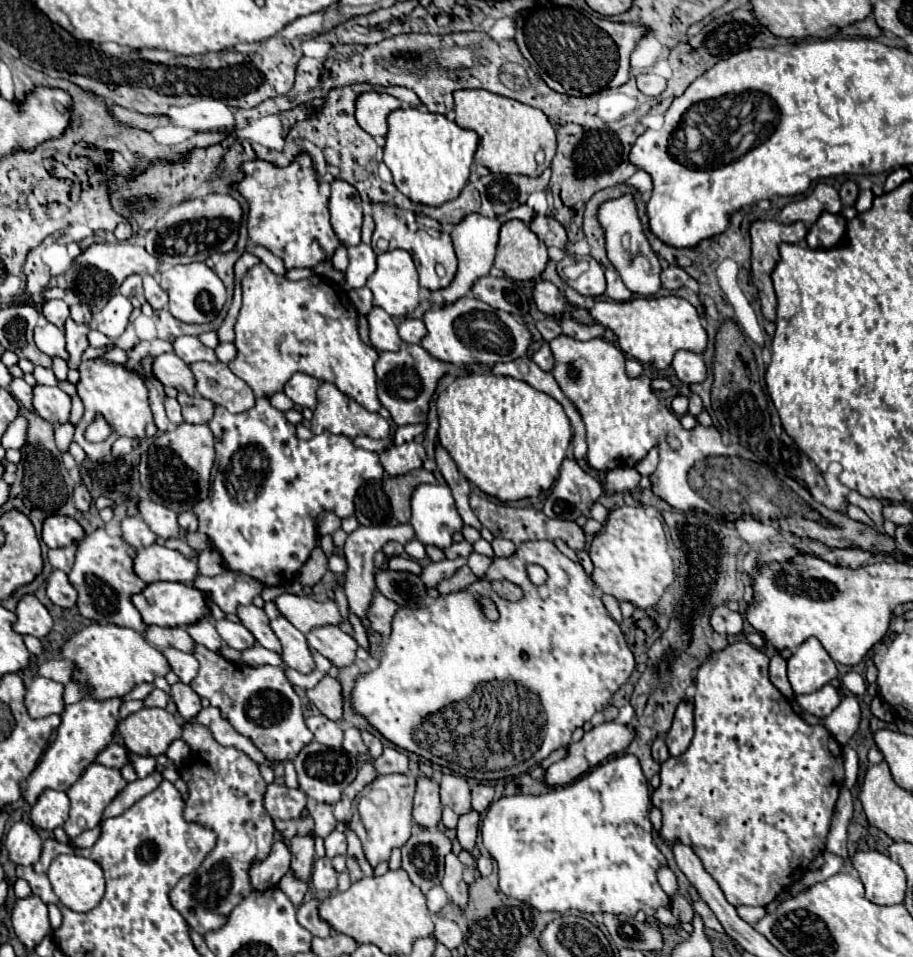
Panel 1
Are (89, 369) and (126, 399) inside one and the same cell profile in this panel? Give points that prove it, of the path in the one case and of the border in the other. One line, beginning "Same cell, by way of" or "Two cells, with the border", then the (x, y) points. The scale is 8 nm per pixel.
Same cell, by way of (110, 379)

